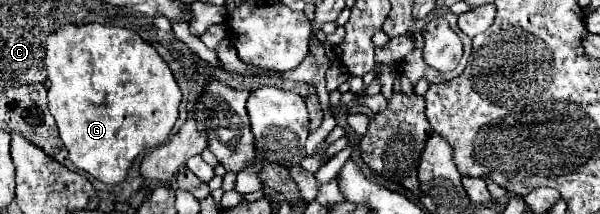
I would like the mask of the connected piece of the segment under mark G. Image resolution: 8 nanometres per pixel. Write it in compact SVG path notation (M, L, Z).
M101 23L63 25L45 41L45 67L49 79L49 111L57 121L69 159L91 177L111 185L121 183L139 153L165 143L169 137L177 119L181 91L167 63L135 31Z

